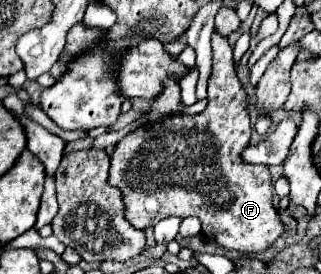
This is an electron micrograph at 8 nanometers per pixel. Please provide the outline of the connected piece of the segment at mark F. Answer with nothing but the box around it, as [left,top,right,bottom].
[109,33,283,255]

